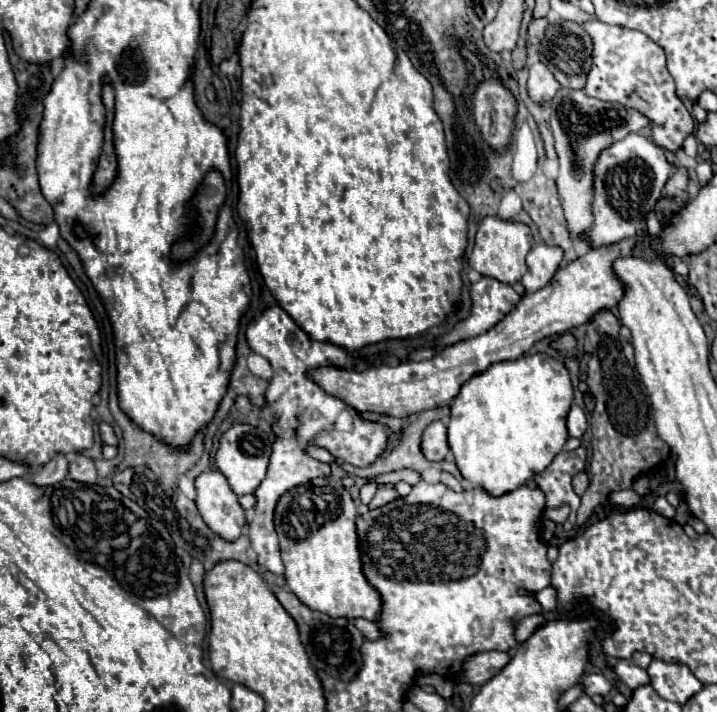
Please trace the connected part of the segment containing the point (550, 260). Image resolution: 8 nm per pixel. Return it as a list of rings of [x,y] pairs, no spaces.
[[[545,243],[531,247],[531,251],[527,255],[529,269],[521,279],[527,293],[535,293],[535,291],[543,289],[551,281],[561,259],[563,259],[563,249],[559,249],[559,247],[549,247]]]

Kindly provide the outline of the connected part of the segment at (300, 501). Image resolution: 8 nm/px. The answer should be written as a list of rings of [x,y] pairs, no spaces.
[[[313,479],[305,485],[289,489],[279,499],[275,509],[275,531],[281,543],[281,559],[285,563],[287,587],[299,597],[299,601],[331,617],[367,619],[377,623],[381,619],[383,601],[379,591],[367,581],[363,573],[355,521],[357,521],[357,507],[349,491],[341,485],[341,481],[331,481],[331,479]]]

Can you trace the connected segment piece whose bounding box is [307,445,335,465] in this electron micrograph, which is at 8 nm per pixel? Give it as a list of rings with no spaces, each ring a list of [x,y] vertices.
[[[311,445],[309,449],[307,449],[307,453],[313,457],[313,459],[317,459],[317,461],[323,461],[323,463],[335,463],[335,457],[327,451],[327,449],[323,449],[323,447],[317,447],[317,445]]]

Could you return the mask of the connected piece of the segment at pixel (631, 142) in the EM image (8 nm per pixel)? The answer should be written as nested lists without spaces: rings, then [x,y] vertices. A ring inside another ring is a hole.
[[[637,133],[627,135],[601,153],[595,167],[595,221],[591,231],[583,237],[585,243],[589,241],[593,247],[601,247],[645,233],[645,215],[655,207],[663,195],[663,185],[675,171],[675,165],[665,159],[665,153],[667,149]]]

